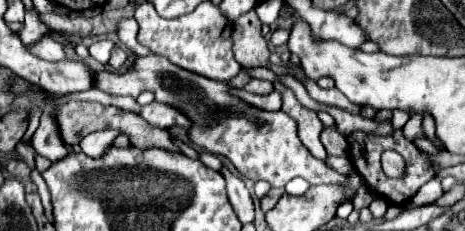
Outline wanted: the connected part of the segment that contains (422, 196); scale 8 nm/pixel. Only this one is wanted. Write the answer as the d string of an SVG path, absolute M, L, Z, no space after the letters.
M434 176L430 182L426 182L418 192L416 196L406 204L406 206L424 206L424 204L432 204L436 198L440 198L444 194L442 190L442 180L438 176Z

